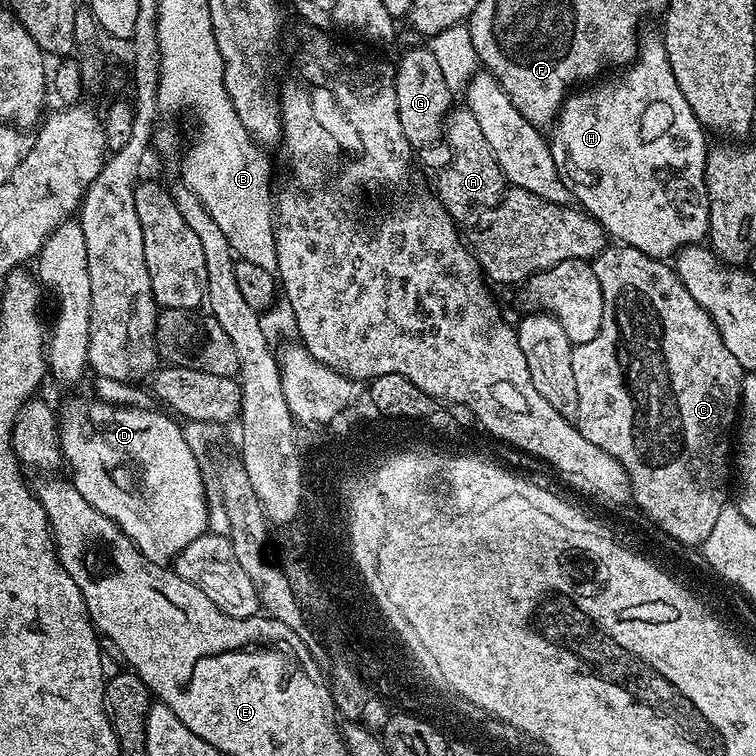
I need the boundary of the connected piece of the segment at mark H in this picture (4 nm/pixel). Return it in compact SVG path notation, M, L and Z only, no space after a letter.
M659 35L648 36L639 41L638 58L623 69L621 76L612 76L609 80L601 79L593 83L589 92L576 90L565 99L564 104L556 113L554 127L550 132L550 147L554 154L554 162L558 166L558 174L562 182L568 186L571 199L588 215L597 220L613 241L629 244L632 248L642 250L648 256L672 258L682 248L690 244L701 243L708 234L708 191L704 181L704 163L708 157L709 141L704 141L706 130L692 113L690 102L682 98L682 90L678 90L678 82L674 82L674 70L670 70L670 58L666 58L666 46Z

